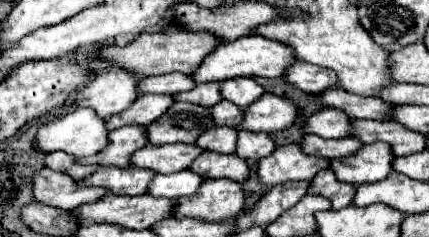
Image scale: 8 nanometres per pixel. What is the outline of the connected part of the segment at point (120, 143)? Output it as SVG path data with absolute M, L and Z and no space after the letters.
M129 125L121 127L109 133L109 145L101 151L95 153L93 157L85 157L79 163L83 165L115 165L115 167L131 167L131 155L137 149L143 149L149 139L145 139L147 127L143 125Z

